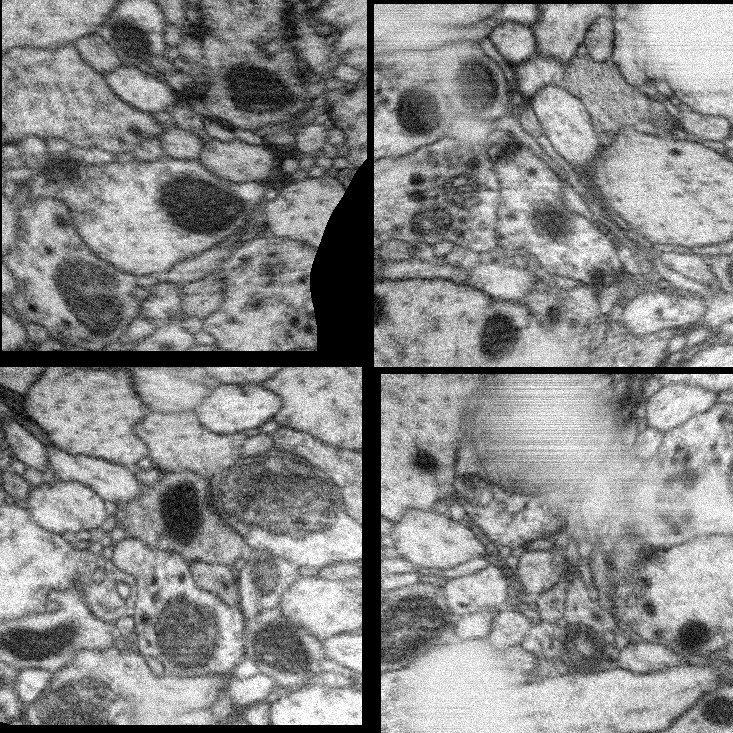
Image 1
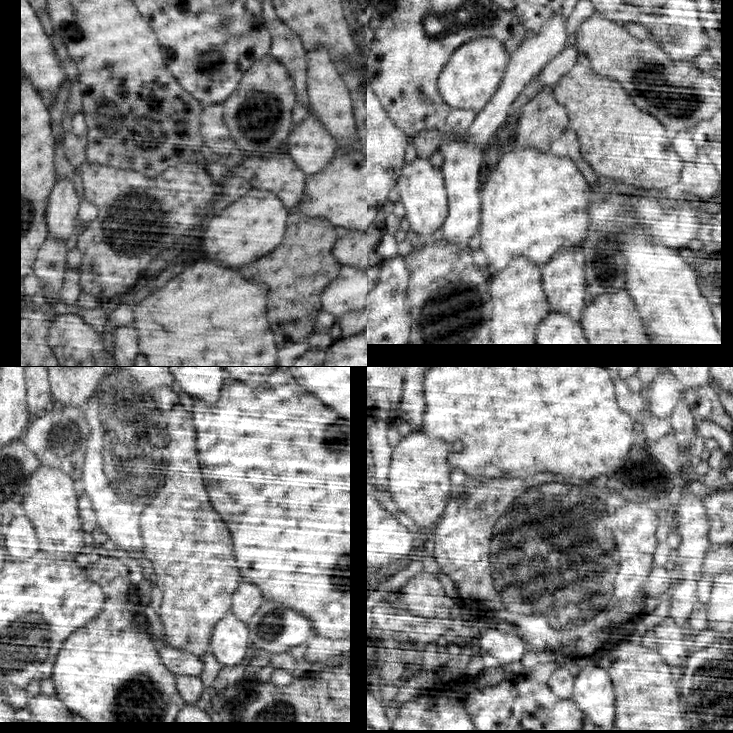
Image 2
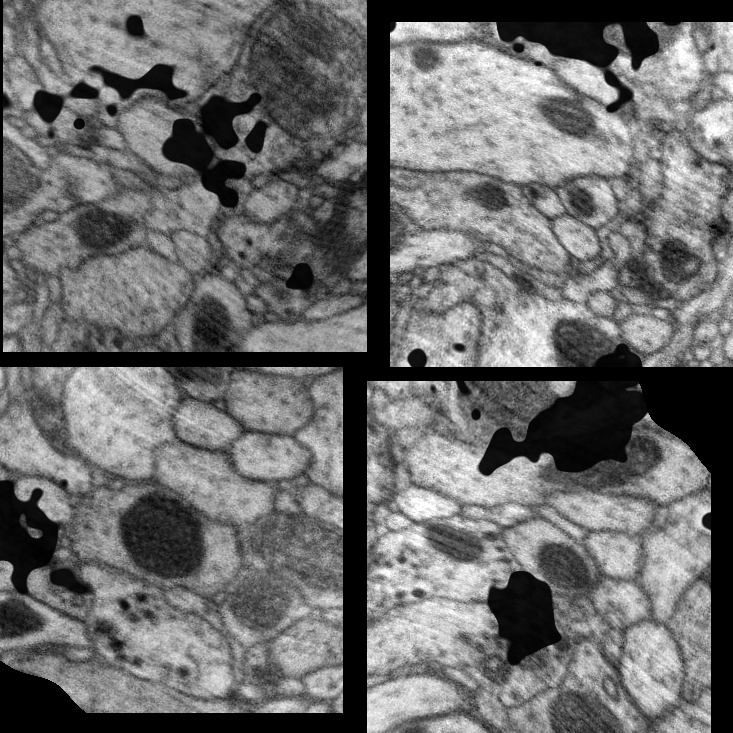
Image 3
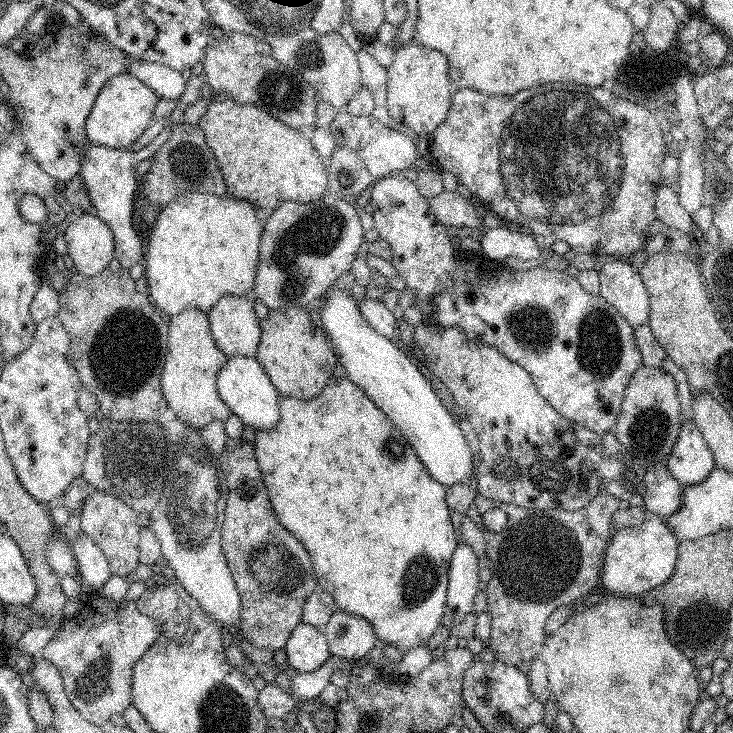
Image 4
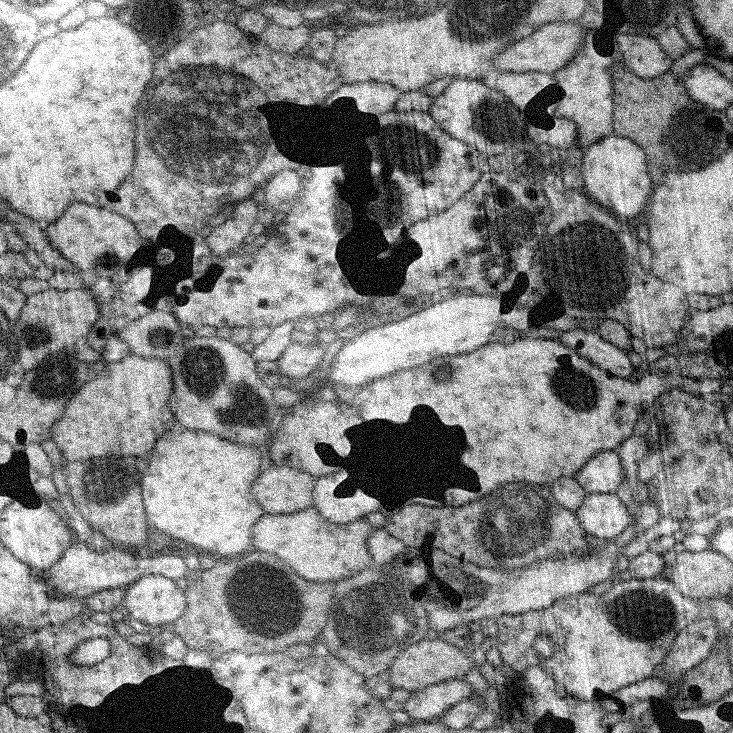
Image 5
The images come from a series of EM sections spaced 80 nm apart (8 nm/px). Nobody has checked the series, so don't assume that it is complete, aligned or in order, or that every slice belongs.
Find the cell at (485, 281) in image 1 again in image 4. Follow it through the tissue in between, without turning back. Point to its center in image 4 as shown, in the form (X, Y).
(463, 584)

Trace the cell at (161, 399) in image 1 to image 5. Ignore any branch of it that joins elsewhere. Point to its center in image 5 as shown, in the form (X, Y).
(280, 488)

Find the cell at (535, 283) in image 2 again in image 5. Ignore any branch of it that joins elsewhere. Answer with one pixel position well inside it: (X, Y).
(318, 548)

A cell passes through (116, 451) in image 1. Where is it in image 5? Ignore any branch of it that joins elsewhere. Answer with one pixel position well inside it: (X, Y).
(197, 488)

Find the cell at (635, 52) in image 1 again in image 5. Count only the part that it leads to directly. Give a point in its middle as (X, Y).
(711, 89)

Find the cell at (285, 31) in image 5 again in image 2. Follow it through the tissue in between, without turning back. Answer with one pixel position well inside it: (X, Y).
(667, 636)

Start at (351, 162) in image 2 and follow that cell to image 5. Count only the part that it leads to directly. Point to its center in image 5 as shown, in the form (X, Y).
(586, 85)

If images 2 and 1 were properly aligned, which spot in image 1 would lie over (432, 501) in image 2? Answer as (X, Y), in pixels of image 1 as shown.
(460, 537)

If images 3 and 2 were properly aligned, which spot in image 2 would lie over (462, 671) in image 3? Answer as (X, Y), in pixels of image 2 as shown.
(88, 97)

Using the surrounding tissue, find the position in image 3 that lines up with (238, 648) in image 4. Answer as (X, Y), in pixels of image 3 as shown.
(535, 277)

